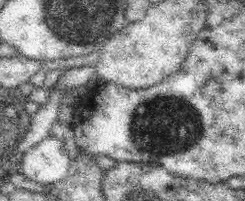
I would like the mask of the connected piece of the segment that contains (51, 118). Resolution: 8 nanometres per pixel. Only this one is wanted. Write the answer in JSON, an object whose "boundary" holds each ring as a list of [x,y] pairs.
{"boundary":[[[51,90],[51,99],[39,107],[39,109],[31,116],[31,124],[25,132],[24,138],[17,144],[16,152],[21,159],[28,150],[41,140],[44,140],[51,134],[52,126],[57,120],[57,110],[60,105],[60,92],[62,90]]]}

